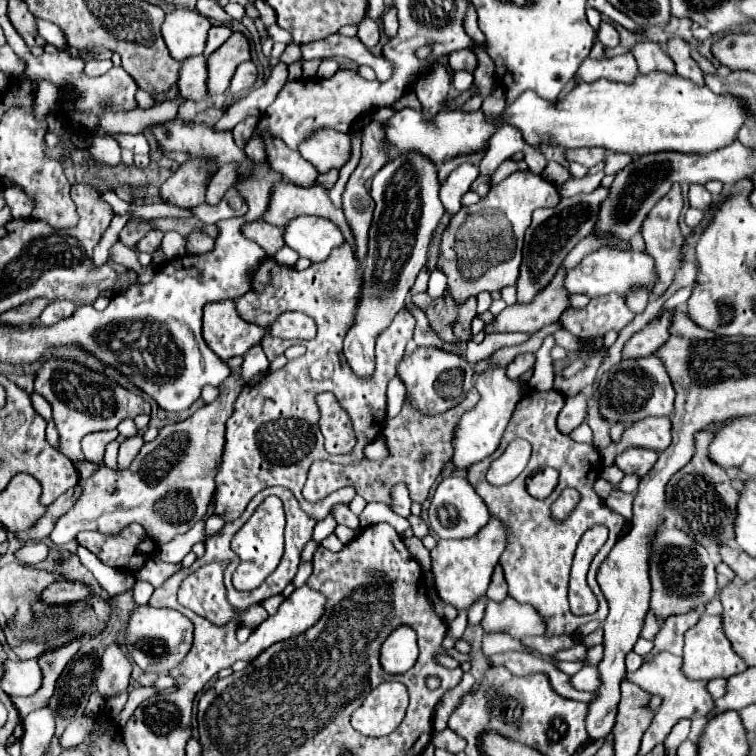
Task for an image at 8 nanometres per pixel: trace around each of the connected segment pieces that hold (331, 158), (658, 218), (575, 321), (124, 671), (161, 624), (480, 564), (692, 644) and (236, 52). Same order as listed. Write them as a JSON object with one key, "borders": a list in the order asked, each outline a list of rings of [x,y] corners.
{"borders":[[[[320,128],[318,132],[312,132],[312,136],[304,138],[298,146],[300,156],[314,164],[318,172],[342,168],[348,162],[348,150],[350,136],[332,128]]],[[[674,184],[670,188],[670,192],[648,212],[644,226],[642,226],[642,236],[646,242],[646,252],[654,258],[654,270],[656,270],[656,282],[652,286],[652,298],[660,298],[668,286],[674,282],[674,276],[680,272],[680,268],[684,266],[684,256],[682,256],[682,248],[684,248],[684,236],[680,232],[680,214],[682,214],[684,202],[682,202],[682,194],[680,194],[680,184]]],[[[608,294],[590,300],[586,308],[564,310],[560,322],[576,338],[592,340],[596,336],[604,336],[610,330],[620,332],[626,324],[634,320],[634,316],[636,314],[630,312],[622,296]]],[[[116,644],[108,646],[102,656],[100,674],[96,680],[98,696],[108,700],[108,698],[114,698],[114,696],[126,692],[130,672],[132,672],[132,664],[130,664],[128,656],[124,656],[124,652]]],[[[136,606],[130,612],[126,626],[126,650],[132,660],[146,672],[162,674],[174,668],[192,646],[192,622],[180,614],[178,610],[168,608],[152,608],[152,606]]],[[[494,516],[490,522],[472,538],[464,540],[438,540],[438,546],[430,552],[432,554],[432,572],[436,576],[438,596],[452,604],[454,608],[470,608],[470,604],[486,594],[486,588],[490,584],[490,576],[494,572],[494,566],[498,564],[500,552],[508,546],[508,534],[500,520]]],[[[702,616],[694,628],[690,628],[684,636],[684,674],[692,680],[714,680],[714,678],[730,678],[738,672],[744,672],[746,662],[734,652],[732,644],[724,636],[720,616]]],[[[232,32],[232,36],[206,58],[208,96],[224,94],[234,76],[234,70],[238,68],[240,62],[246,60],[250,60],[248,40],[240,32]]]]}

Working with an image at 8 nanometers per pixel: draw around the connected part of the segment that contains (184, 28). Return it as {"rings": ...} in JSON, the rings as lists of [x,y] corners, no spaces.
{"rings":[[[176,8],[166,14],[166,20],[162,24],[162,36],[172,58],[182,62],[188,56],[204,52],[206,34],[210,28],[212,22],[196,10]]]}

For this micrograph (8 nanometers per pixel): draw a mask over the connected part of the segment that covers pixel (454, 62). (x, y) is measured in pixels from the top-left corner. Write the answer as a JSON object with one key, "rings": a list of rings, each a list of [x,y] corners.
{"rings":[[[458,50],[458,52],[452,52],[448,56],[448,62],[450,62],[450,68],[452,70],[468,70],[468,72],[474,72],[474,68],[478,66],[478,58],[472,50]]]}

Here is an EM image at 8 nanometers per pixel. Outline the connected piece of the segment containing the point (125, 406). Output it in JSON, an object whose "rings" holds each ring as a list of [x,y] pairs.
{"rings":[[[66,358],[44,360],[36,372],[34,390],[50,402],[52,418],[60,434],[60,448],[70,460],[84,460],[84,454],[80,450],[80,440],[86,434],[112,430],[126,418],[136,418],[138,414],[150,414],[150,404],[142,396],[128,392],[116,380],[76,360],[66,360]]]}

